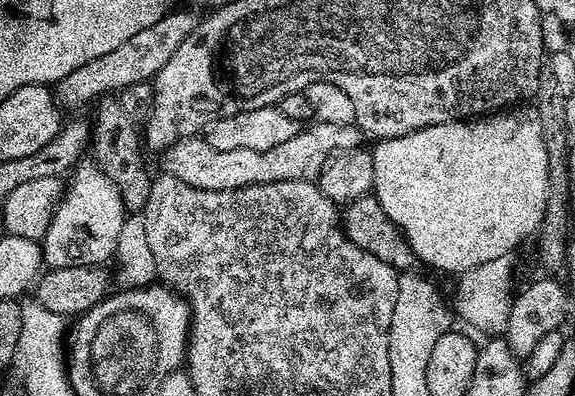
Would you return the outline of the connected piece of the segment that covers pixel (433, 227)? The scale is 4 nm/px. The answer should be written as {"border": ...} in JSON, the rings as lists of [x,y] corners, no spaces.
{"border":[[[505,110],[500,114],[489,114],[484,118],[474,119],[472,122],[448,122],[444,124],[440,124],[439,126],[431,126],[430,128],[424,128],[423,130],[419,130],[418,132],[412,132],[411,134],[407,134],[406,136],[396,136],[393,140],[382,140],[380,143],[376,145],[377,149],[372,149],[371,155],[373,157],[373,192],[376,195],[378,202],[381,204],[383,210],[386,212],[389,220],[394,226],[397,227],[403,233],[405,240],[408,241],[409,246],[412,248],[412,252],[414,257],[418,261],[426,260],[427,263],[430,264],[433,268],[442,268],[445,272],[454,272],[454,274],[460,274],[466,270],[473,269],[477,264],[485,263],[488,260],[493,258],[499,258],[500,255],[505,255],[510,253],[510,250],[513,250],[513,247],[516,246],[520,240],[525,240],[534,235],[538,231],[540,226],[540,220],[543,218],[544,214],[544,206],[545,206],[545,196],[548,194],[547,186],[548,186],[548,162],[547,162],[547,150],[544,149],[544,144],[541,141],[540,130],[536,123],[532,119],[529,120],[525,116],[516,116],[513,113],[513,110]]]}

